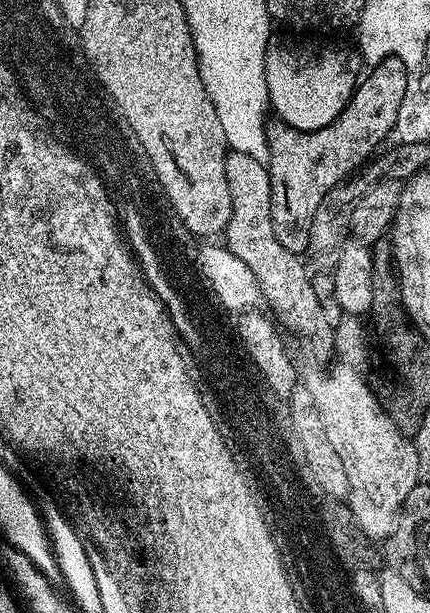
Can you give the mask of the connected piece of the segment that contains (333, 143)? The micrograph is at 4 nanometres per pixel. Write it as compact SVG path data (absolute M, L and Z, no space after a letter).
M385 58L380 64L370 66L370 75L363 77L354 87L354 95L348 104L328 124L319 130L297 130L281 120L270 120L266 124L266 139L270 161L270 183L272 184L272 224L276 228L276 240L288 248L288 252L302 256L308 248L309 228L316 208L328 192L341 185L363 166L375 153L374 149L392 134L397 124L397 117L404 104L405 96L412 87L411 71L398 58Z

